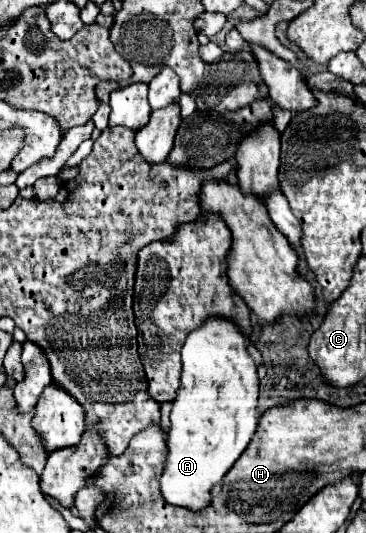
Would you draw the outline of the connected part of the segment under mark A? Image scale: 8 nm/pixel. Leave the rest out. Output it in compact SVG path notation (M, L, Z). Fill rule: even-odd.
M208 320L182 346L182 378L172 404L168 456L160 494L172 506L200 512L210 506L210 490L246 450L258 426L258 368L246 352L248 340L228 320Z

